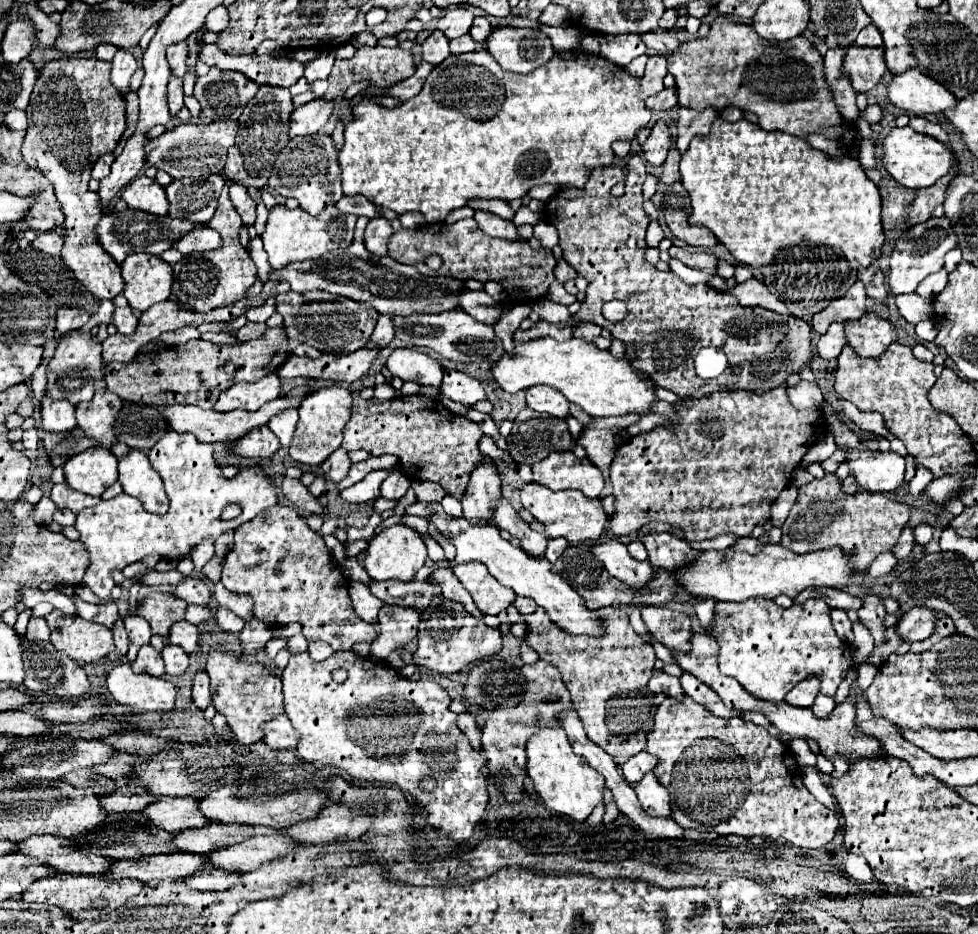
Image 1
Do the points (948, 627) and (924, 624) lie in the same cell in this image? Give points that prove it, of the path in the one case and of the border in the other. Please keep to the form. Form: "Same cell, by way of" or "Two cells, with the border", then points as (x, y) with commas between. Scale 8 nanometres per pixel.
Two cells, with the border (911, 643), (929, 638), (935, 631), (939, 616)

